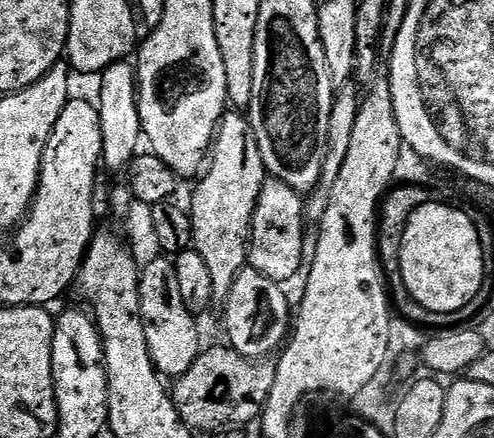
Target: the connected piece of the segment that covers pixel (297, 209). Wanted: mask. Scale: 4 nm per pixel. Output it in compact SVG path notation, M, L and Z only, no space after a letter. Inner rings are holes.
M267 178L264 186L260 190L260 196L254 207L252 214L252 222L250 223L250 238L248 241L248 264L260 274L264 274L264 278L268 278L272 282L285 285L286 280L290 280L298 271L301 273L304 268L304 260L302 264L302 255L307 255L308 240L306 244L306 231L308 225L304 217L304 196L303 193L292 190L292 186L288 186L283 180L275 180Z

